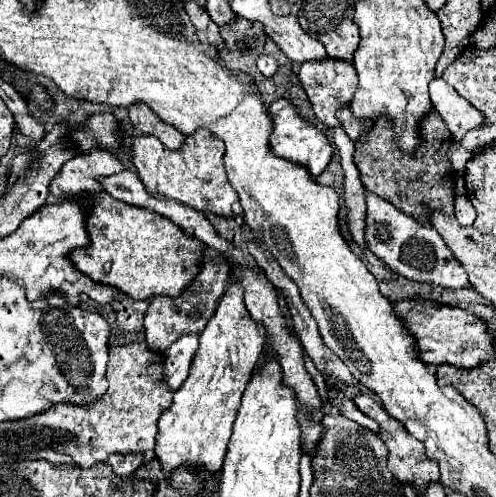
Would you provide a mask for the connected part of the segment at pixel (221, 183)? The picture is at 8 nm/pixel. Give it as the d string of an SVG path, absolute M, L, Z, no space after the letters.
M197 130L187 138L183 148L169 150L155 136L141 136L133 140L131 158L139 172L143 186L153 196L163 196L169 200L177 200L197 212L211 212L223 218L231 218L231 206L237 202L237 192L229 184L223 166L223 142L211 138L207 130Z

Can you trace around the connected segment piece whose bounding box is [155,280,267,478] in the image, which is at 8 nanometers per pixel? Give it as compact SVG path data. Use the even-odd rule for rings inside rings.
M233 280L219 300L217 312L209 320L203 334L185 334L165 350L165 380L173 390L183 384L175 392L173 406L159 418L155 454L167 474L181 464L199 470L203 478L221 470L231 438L231 428L241 404L241 394L257 362L263 358L265 344L265 326L247 314L243 286L241 282Z

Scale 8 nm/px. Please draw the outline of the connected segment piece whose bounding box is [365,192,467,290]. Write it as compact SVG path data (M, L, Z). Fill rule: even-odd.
M371 192L365 194L367 194L365 242L377 258L381 258L393 272L409 280L431 282L453 290L467 286L467 272L463 270L463 266L459 266L459 262L455 262L455 256L451 254L451 250L447 250L447 244L433 226L421 226L421 222L403 214L401 210L391 206L391 202L379 198L377 194Z

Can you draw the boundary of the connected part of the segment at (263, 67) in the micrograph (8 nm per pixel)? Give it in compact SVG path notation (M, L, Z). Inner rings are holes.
M263 54L263 56L259 56L259 60L257 60L257 68L259 68L259 72L261 72L263 76L273 76L273 74L277 72L279 64L277 64L277 60L275 60L273 56Z

